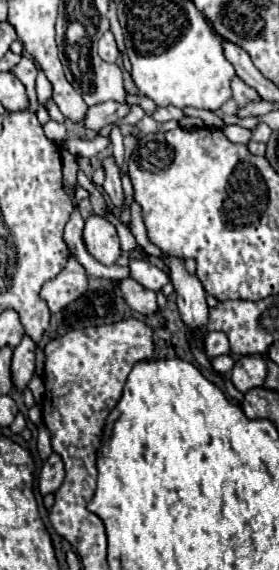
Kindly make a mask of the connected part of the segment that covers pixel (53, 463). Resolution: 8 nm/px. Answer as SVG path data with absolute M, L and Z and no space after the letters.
M51 454L47 458L47 462L43 464L41 470L41 478L39 478L39 492L45 496L49 492L57 492L61 482L65 478L65 470L63 470L63 460L59 454Z

